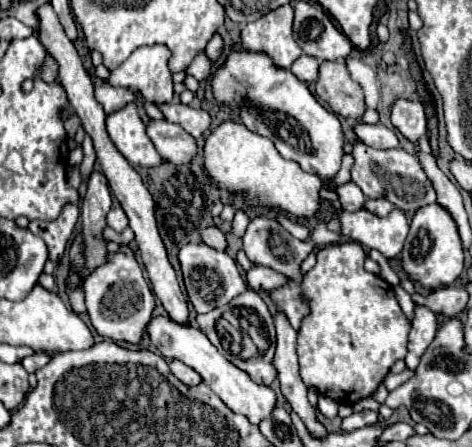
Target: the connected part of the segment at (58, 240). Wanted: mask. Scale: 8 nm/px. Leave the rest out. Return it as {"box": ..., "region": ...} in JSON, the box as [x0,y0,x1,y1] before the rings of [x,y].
{"box":[29,203,79,261],"region":[[[69,203],[61,211],[61,217],[53,219],[53,221],[31,221],[29,223],[29,231],[47,243],[49,257],[53,261],[59,261],[63,257],[65,245],[67,245],[69,237],[73,235],[77,217],[79,217],[79,207],[75,203]]]}

